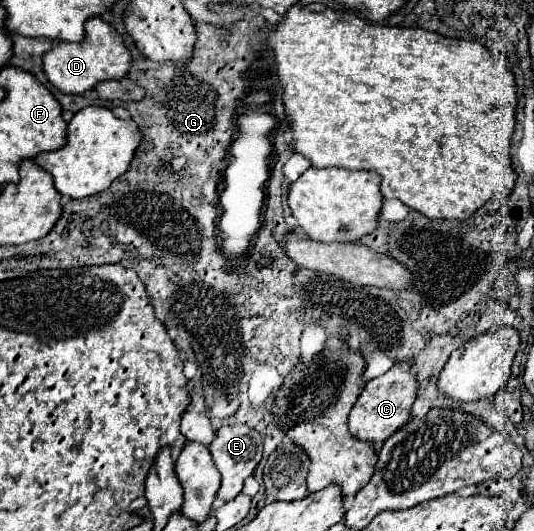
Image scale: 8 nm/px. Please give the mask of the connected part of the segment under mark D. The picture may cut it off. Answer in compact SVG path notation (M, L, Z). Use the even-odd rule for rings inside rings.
M90 18L86 22L86 40L80 44L56 42L54 48L44 56L46 78L64 94L84 94L104 80L124 80L132 66L132 54L124 46L124 38L114 26L106 24L102 18Z

